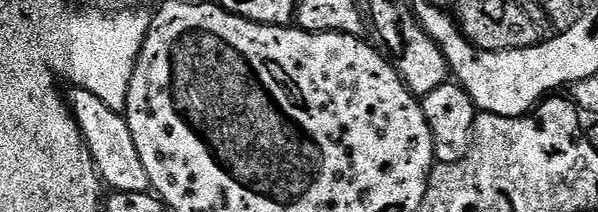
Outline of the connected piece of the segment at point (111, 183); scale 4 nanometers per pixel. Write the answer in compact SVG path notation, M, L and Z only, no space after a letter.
M72 87L69 92L66 95L68 110L71 111L82 133L84 144L88 146L88 152L94 161L96 172L100 174L103 186L122 193L148 191L146 169L142 165L142 157L138 154L138 149L134 146L134 137L130 133L127 118L110 105L106 105L102 97L94 97L94 93L86 89Z

